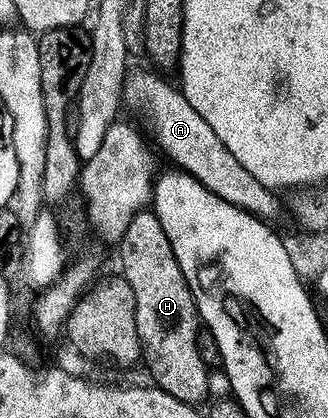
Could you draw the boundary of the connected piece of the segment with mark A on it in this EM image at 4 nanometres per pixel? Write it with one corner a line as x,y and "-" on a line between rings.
129,71
125,75
122,102
126,108
140,110
149,134
156,139
155,147
160,147
176,163
173,165
179,171
189,172
218,198
246,210
251,216
271,221
271,216
280,212
280,200
276,197
279,195
273,189
262,186
262,182
258,182
258,178
254,178
254,174
250,174
250,170
246,170
246,166
242,166
242,162
238,162
238,158
222,146
222,138
210,130
206,118
186,101
183,91
174,84
168,84
158,76
159,73
152,72

